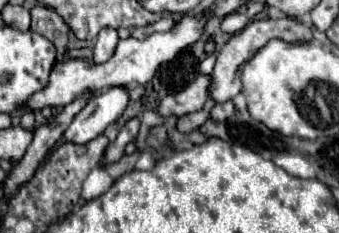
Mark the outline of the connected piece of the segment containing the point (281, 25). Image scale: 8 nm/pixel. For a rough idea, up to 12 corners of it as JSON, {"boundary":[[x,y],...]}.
{"boundary":[[294,18],[254,20],[220,50],[210,96],[233,99],[238,75],[266,42],[310,42],[312,32]]}

